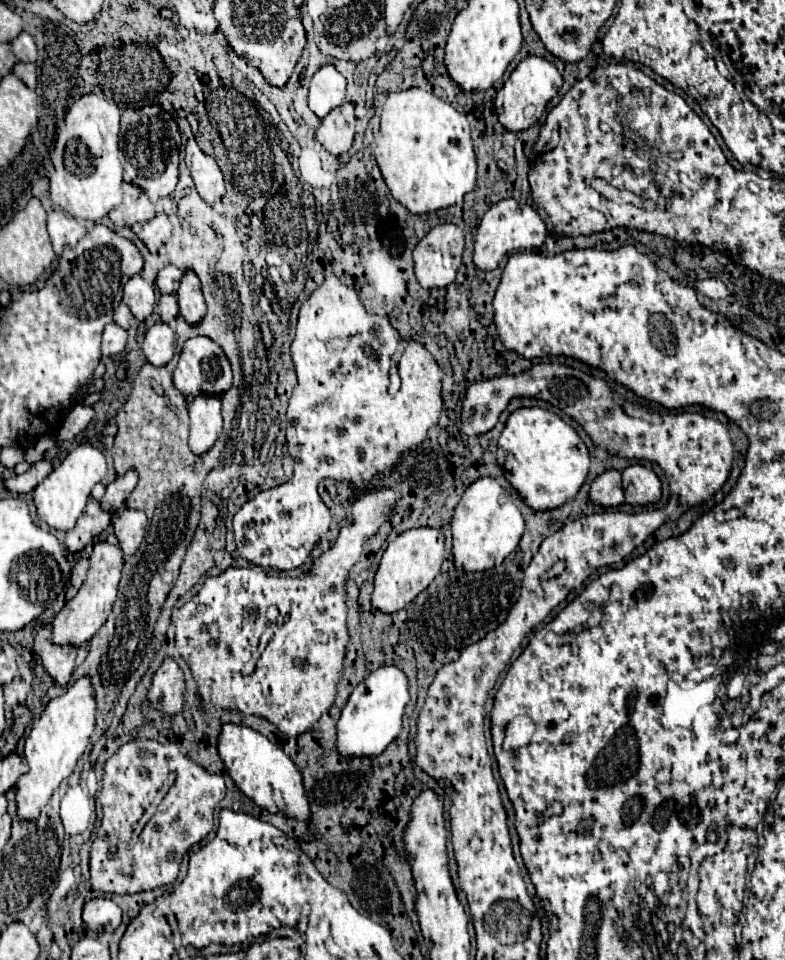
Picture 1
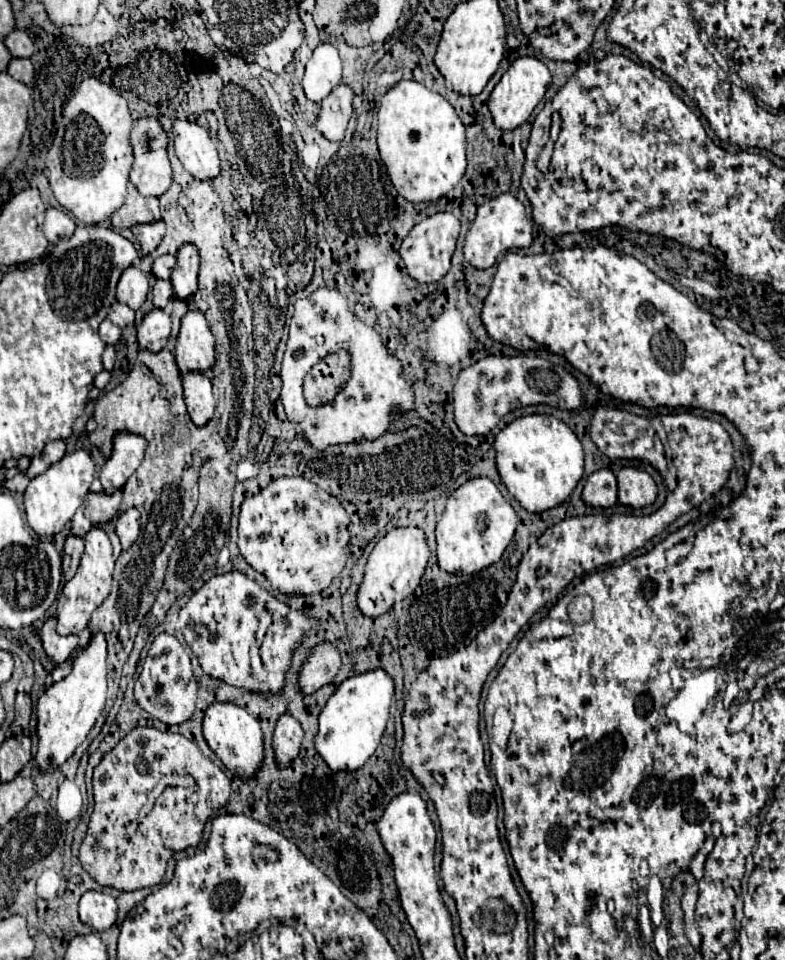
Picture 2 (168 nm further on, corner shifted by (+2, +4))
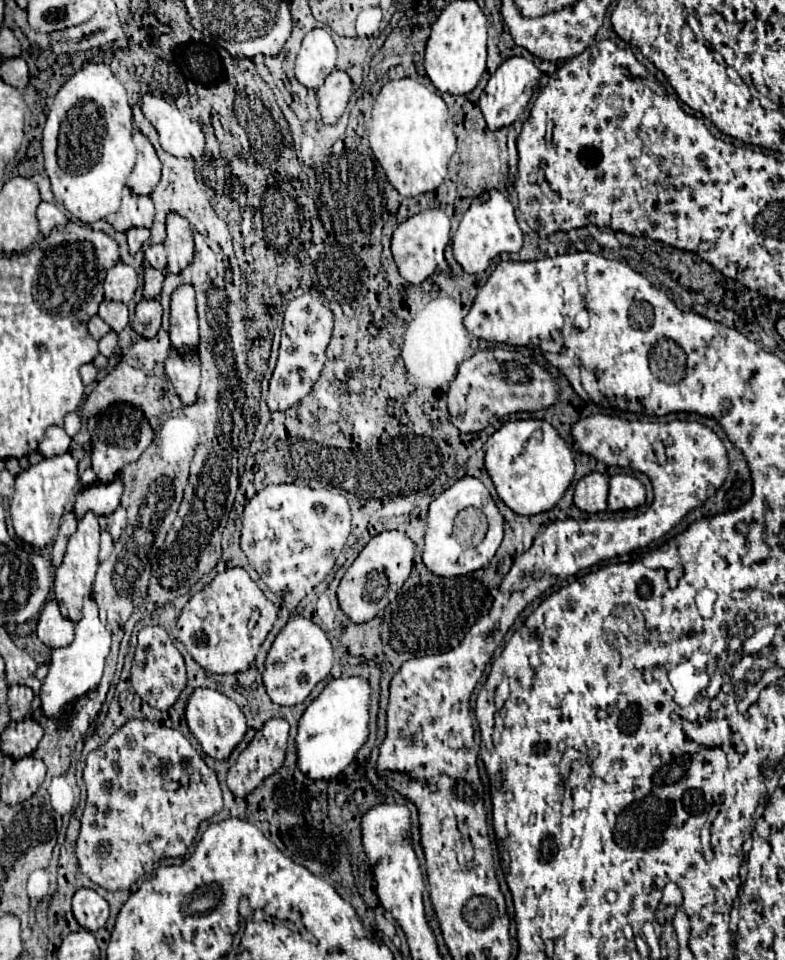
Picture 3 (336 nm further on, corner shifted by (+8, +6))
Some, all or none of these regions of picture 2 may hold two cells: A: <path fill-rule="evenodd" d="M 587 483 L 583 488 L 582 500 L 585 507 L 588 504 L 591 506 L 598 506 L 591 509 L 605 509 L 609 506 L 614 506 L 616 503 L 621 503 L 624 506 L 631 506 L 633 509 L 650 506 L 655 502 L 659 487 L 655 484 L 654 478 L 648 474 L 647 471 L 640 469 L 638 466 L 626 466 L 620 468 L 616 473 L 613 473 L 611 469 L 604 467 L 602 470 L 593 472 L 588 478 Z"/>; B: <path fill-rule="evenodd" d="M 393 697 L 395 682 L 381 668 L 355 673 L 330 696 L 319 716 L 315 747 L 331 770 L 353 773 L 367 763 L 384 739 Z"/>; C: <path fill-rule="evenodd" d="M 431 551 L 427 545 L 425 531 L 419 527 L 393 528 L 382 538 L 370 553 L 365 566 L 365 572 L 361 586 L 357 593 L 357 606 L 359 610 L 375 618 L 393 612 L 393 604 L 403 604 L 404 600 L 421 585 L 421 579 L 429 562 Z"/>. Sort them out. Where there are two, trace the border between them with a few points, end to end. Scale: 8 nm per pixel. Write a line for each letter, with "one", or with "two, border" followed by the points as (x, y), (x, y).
A: two, border (616, 473), (617, 488), (618, 502)
B: one
C: one

